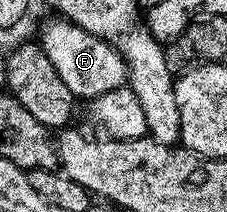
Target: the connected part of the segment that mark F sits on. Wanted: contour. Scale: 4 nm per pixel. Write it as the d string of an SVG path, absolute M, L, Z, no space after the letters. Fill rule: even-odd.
M62 16L54 20L56 22L51 22L44 28L43 35L38 35L37 41L45 56L49 56L52 61L53 68L57 68L57 76L61 76L65 88L69 88L69 92L73 92L76 99L90 100L105 92L113 92L127 82L125 60L111 47L110 42L85 32L85 28L67 21Z

